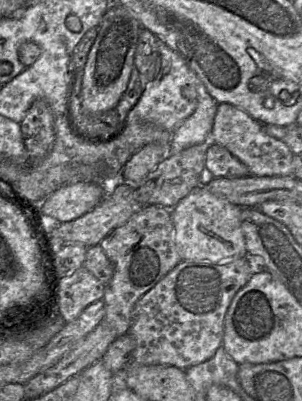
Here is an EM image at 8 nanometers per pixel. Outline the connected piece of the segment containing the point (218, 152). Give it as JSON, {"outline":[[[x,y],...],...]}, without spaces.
{"outline":[[[209,142],[206,145],[206,176],[212,178],[241,178],[249,175],[248,168],[229,150]]]}

